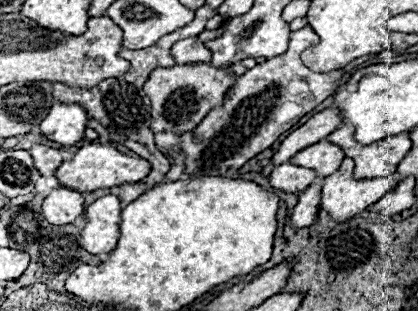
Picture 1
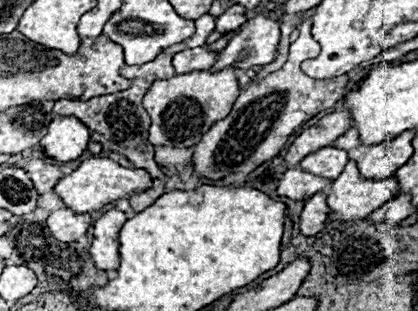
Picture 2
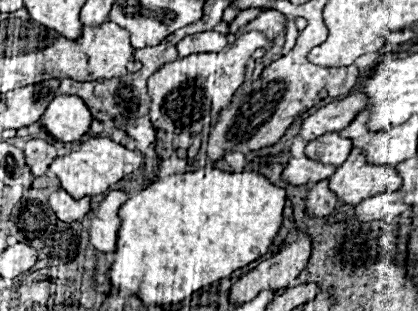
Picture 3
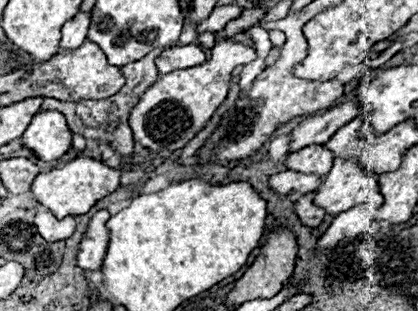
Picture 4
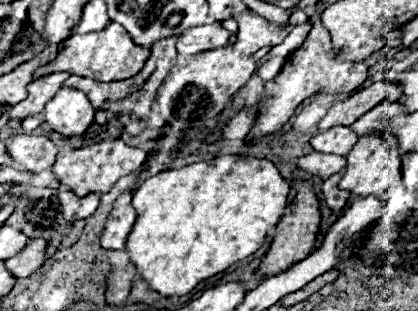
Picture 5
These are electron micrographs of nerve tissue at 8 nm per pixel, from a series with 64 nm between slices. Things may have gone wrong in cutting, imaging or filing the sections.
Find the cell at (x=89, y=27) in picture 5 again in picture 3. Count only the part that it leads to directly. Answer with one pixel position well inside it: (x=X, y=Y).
(x=96, y=11)

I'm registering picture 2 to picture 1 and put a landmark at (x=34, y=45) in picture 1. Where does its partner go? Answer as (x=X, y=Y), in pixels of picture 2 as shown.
(x=31, y=65)

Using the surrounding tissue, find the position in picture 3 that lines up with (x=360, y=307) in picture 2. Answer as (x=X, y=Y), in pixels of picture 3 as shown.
(x=354, y=299)

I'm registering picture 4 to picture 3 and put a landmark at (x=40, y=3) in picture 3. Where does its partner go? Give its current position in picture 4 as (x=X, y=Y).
(x=17, y=24)

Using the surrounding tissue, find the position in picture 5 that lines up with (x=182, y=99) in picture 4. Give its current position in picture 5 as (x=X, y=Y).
(x=203, y=81)

